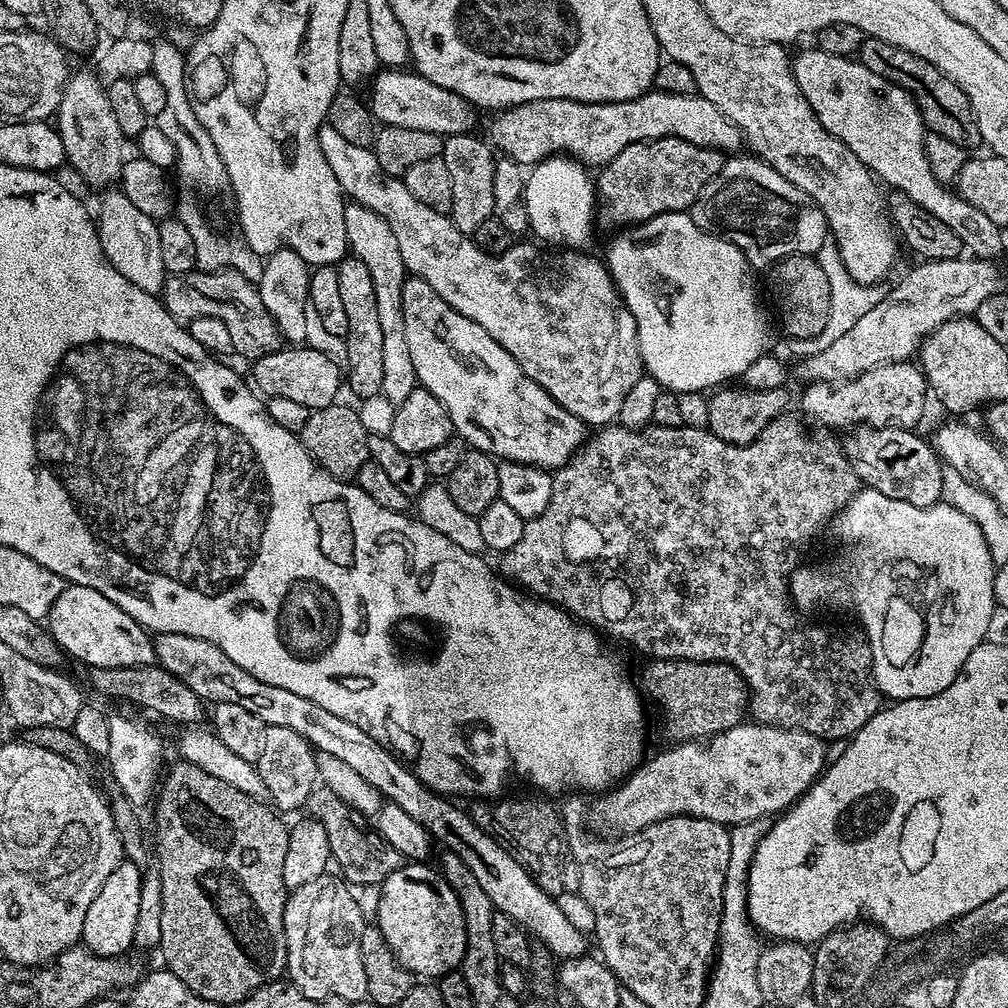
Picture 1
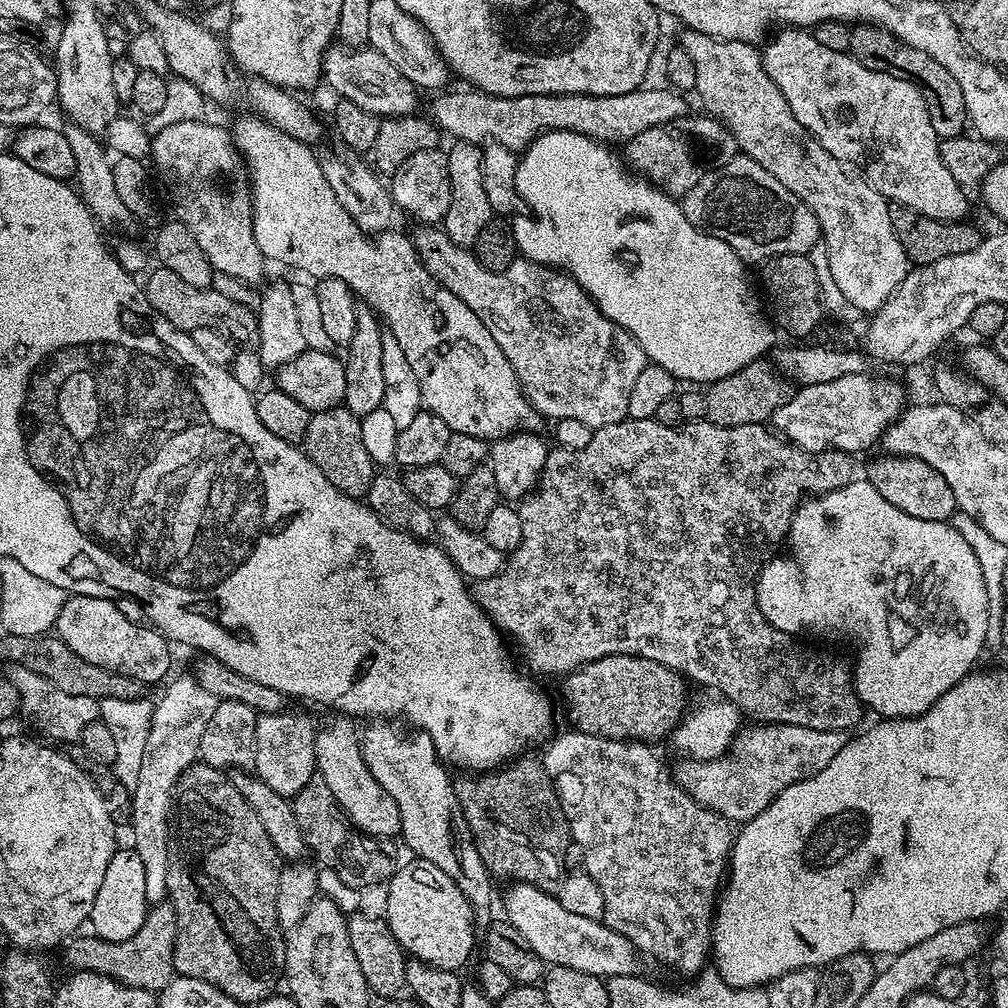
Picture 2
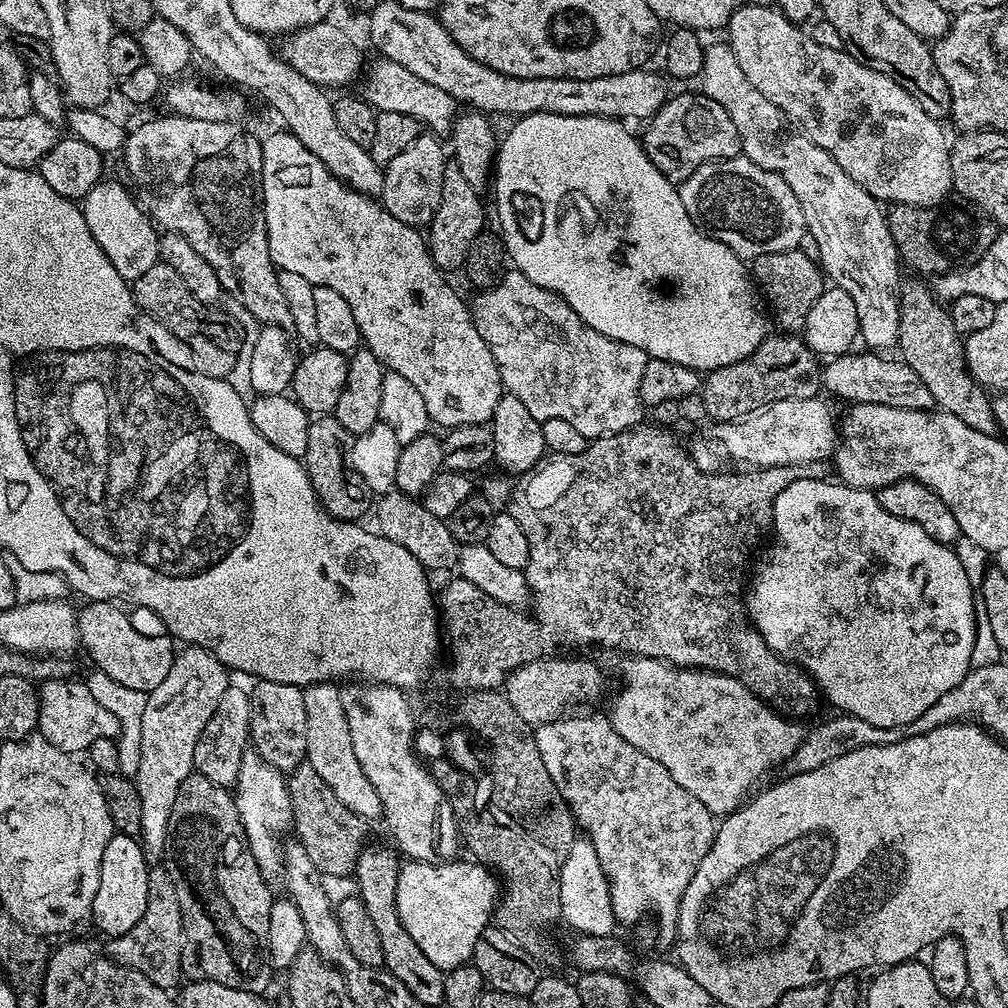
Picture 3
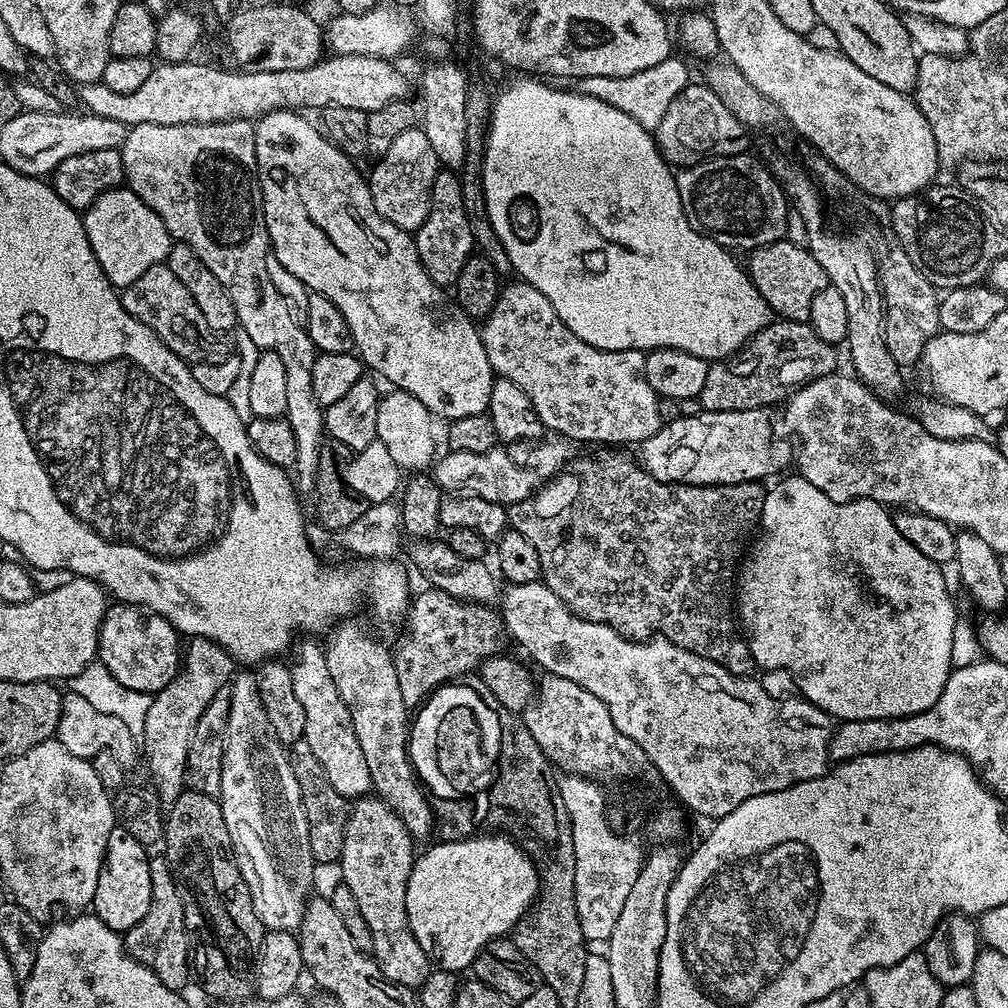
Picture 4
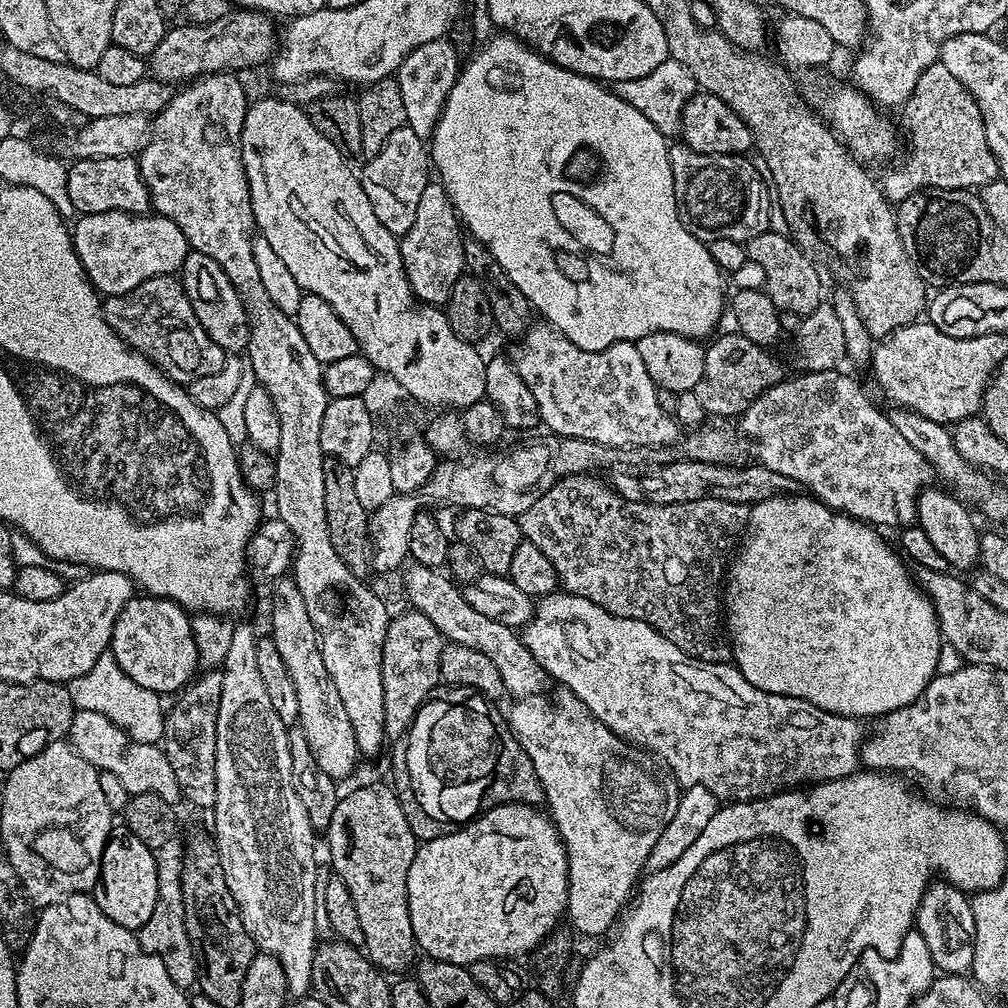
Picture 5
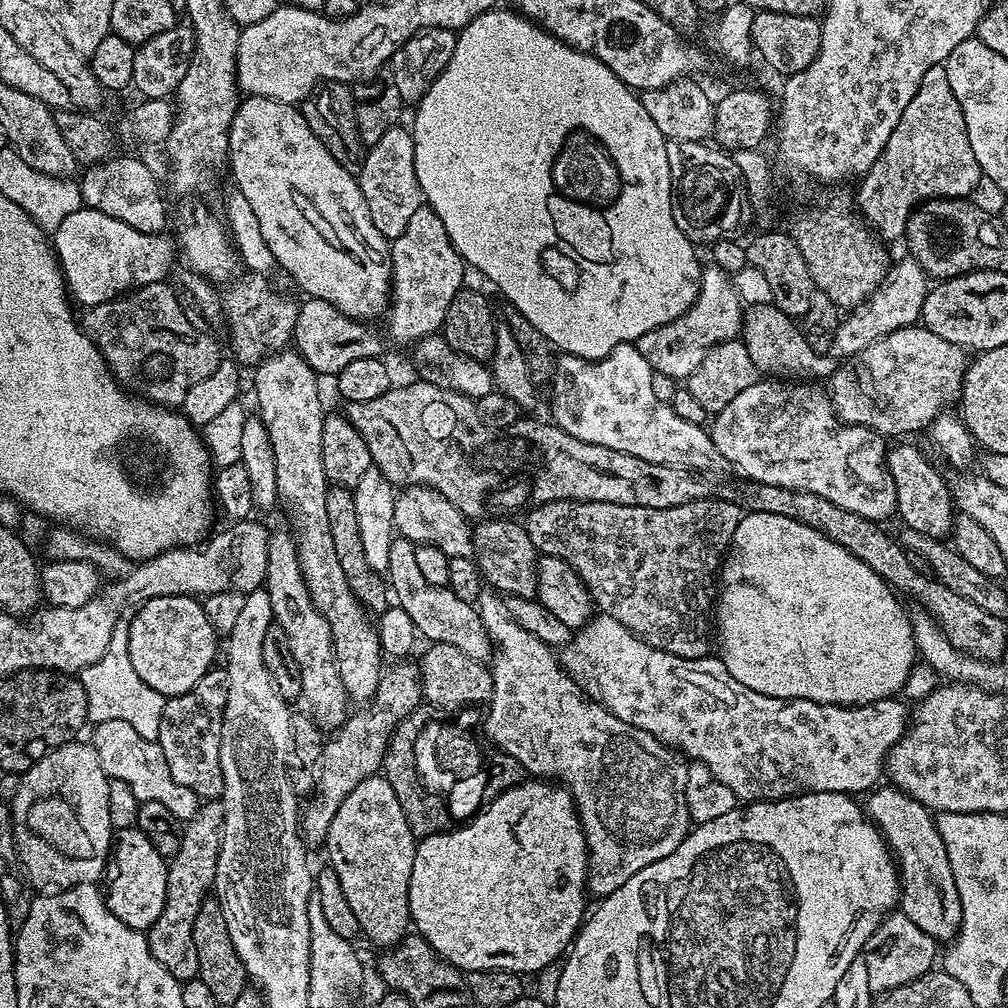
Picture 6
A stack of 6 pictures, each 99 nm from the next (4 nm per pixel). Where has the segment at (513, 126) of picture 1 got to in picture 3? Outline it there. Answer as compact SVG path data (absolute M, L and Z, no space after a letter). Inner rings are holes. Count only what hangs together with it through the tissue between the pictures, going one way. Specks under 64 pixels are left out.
M383 58L367 65L362 76L364 92L362 99L372 105L377 112L397 112L398 114L410 114L410 118L418 118L418 122L429 133L451 133L452 123L458 115L458 102L446 90L438 90L438 86L430 86L430 82L422 82L406 66L398 66L398 62L390 62Z

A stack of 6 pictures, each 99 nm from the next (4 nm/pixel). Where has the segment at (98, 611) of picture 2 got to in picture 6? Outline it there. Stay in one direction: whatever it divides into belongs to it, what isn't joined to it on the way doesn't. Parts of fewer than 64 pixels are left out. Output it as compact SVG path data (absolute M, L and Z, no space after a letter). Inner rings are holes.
M195 596L150 598L127 621L130 662L146 686L165 698L186 694L218 660L218 633Z

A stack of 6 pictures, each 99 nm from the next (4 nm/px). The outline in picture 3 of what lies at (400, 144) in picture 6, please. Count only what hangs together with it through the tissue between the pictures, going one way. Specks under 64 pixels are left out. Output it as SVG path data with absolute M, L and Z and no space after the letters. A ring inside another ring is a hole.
M421 134L402 150L390 162L383 165L384 185L378 194L384 209L398 222L406 222L411 228L419 229L427 226L438 210L438 202L442 202L442 178L446 163L446 148L439 144L437 137L432 134Z

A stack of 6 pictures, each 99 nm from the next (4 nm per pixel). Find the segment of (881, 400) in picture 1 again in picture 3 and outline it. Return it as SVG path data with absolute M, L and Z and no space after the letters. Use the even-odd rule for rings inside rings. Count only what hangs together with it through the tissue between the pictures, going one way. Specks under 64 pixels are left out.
M821 398L783 399L744 415L742 419L717 421L708 426L711 429L703 429L708 439L696 436L689 442L689 456L703 472L715 471L714 445L722 455L740 463L737 465L755 469L797 467L827 461L838 443L838 420L832 417L831 408Z

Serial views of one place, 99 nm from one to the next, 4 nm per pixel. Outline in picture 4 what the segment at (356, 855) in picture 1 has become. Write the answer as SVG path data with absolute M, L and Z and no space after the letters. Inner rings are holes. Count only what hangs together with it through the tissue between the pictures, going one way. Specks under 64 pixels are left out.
M303 738L290 745L290 759L294 778L298 778L298 790L302 794L302 806L306 810L306 822L310 826L310 850L317 865L335 865L342 854L342 842L346 834L346 822L350 811L349 797L338 794L334 786L330 786L330 778L326 778L326 770L322 770L322 762L318 762L314 750L310 750L310 742Z

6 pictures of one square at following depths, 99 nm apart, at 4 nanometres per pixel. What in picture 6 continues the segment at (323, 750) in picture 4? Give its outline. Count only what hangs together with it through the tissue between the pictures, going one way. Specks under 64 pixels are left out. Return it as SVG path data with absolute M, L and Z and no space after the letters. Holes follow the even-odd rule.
M280 528L269 535L263 591L270 594L270 610L274 623L282 626L282 630L286 630L290 652L294 654L294 662L298 662L304 691L302 700L303 703L308 703L307 711L321 730L335 730L341 728L348 719L350 701L342 686L342 678L338 674L330 622L322 618L318 606L314 606L310 598L310 590L306 586L306 578L302 574L298 558L296 536L289 529L288 532Z

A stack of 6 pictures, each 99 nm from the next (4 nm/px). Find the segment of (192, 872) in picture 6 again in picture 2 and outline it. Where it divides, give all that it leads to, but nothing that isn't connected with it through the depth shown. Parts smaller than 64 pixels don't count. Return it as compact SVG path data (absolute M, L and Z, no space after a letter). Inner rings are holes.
M161 902L149 907L148 917L142 926L130 938L122 942L102 940L95 934L77 935L63 945L64 960L69 969L97 972L119 984L134 986L138 990L146 990L159 994L172 980L174 966L174 942L176 941L176 915L172 904Z

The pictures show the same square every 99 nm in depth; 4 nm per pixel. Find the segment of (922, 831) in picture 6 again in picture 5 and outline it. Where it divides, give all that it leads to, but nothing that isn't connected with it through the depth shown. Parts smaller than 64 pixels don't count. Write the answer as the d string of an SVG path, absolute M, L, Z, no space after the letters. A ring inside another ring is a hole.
M936 880L924 892L916 911L915 929L930 949L931 960L943 975L967 975L973 964L974 914L967 893L948 881Z

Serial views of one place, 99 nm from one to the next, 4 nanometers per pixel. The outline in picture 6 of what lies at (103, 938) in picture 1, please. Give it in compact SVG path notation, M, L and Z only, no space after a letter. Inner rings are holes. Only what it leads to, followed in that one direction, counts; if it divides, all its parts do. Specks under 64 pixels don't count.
M136 826L115 833L108 863L104 865L102 891L114 918L122 918L126 926L147 930L162 914L166 902L168 860L151 844L150 838Z

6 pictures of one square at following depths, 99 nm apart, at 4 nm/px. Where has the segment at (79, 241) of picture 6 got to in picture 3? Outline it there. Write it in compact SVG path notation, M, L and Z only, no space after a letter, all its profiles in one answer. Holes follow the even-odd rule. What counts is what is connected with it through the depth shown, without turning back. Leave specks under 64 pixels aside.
M101 178L86 194L82 201L86 226L90 226L90 234L94 234L94 242L102 246L102 254L110 258L114 270L122 274L129 282L142 278L150 266L161 263L161 233L152 223L148 213L140 207L139 200L131 191L128 192L116 180Z

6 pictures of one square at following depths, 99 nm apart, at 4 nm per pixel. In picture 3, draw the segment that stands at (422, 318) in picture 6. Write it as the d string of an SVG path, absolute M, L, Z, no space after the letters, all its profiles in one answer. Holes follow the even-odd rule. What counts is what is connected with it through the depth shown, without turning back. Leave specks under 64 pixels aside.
M454 162L444 165L444 177L442 178L442 202L438 202L438 210L434 218L426 226L426 239L428 241L428 252L437 268L449 270L448 268L463 269L464 259L470 250L470 242L478 238L478 234L485 231L485 201L481 193L466 182L462 176L462 170Z

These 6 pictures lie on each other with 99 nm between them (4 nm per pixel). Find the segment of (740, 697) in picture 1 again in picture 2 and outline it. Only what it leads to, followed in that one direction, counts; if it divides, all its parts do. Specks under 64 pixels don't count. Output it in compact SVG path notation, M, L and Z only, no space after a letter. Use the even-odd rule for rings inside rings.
M614 654L606 658L598 658L584 663L580 668L576 668L563 677L564 680L564 700L568 703L568 720L573 729L577 732L585 732L586 734L594 734L595 736L605 736L611 740L638 740L641 742L653 742L652 740L660 740L669 735L672 729L680 723L686 712L686 704L684 708L684 684L685 677L679 672L675 672L673 668L662 666L653 660L647 660L641 656L627 656L626 654Z

